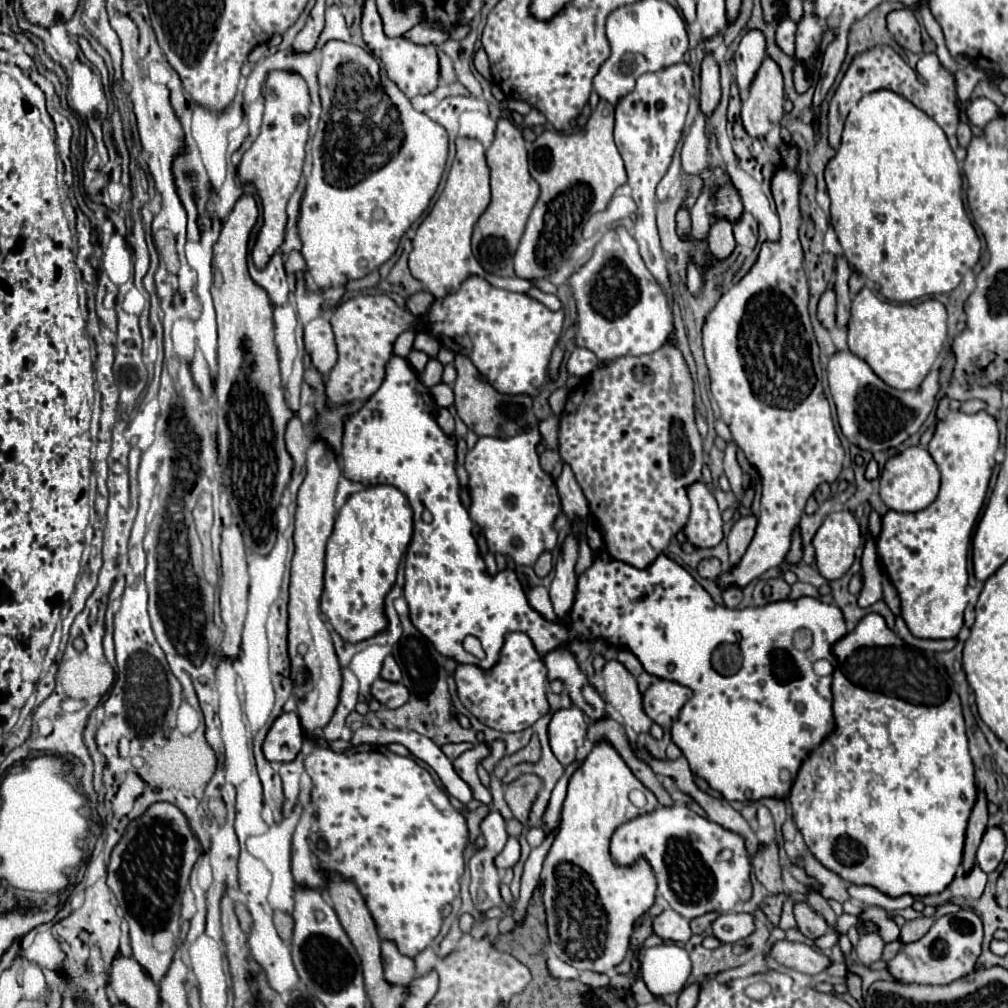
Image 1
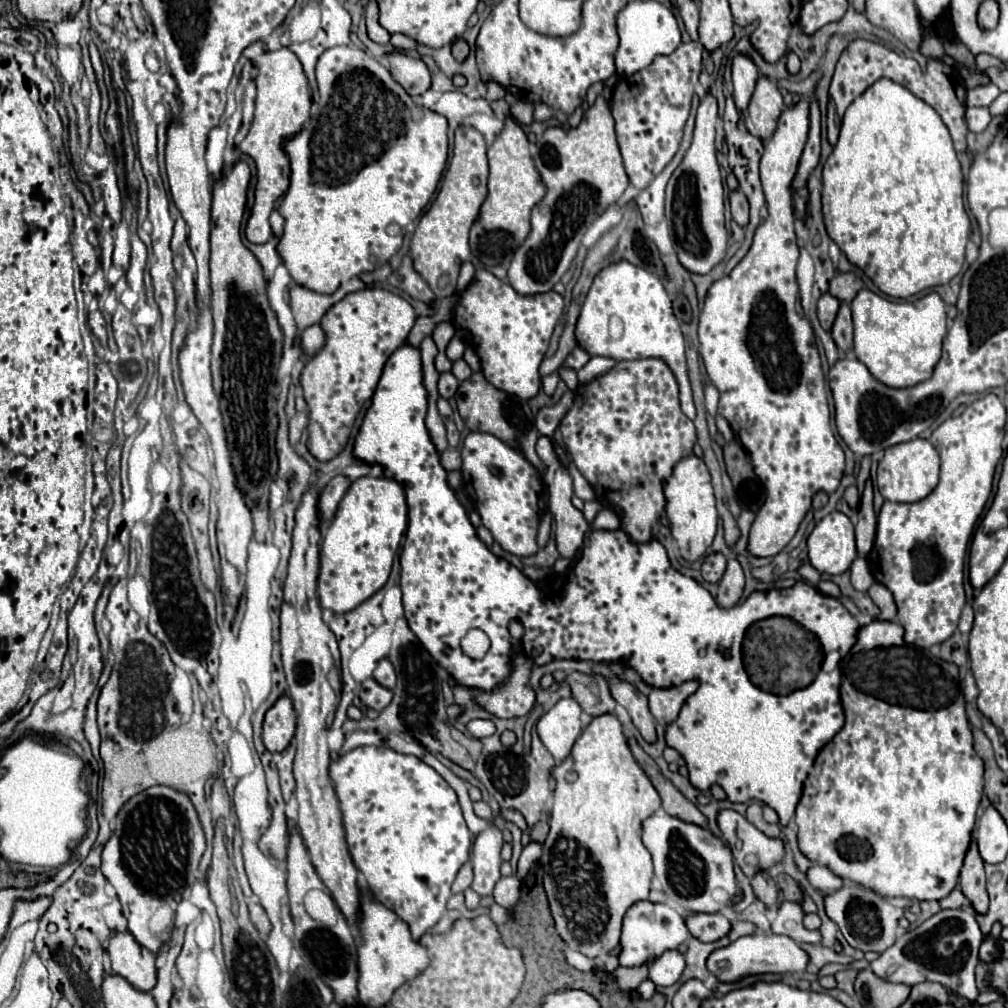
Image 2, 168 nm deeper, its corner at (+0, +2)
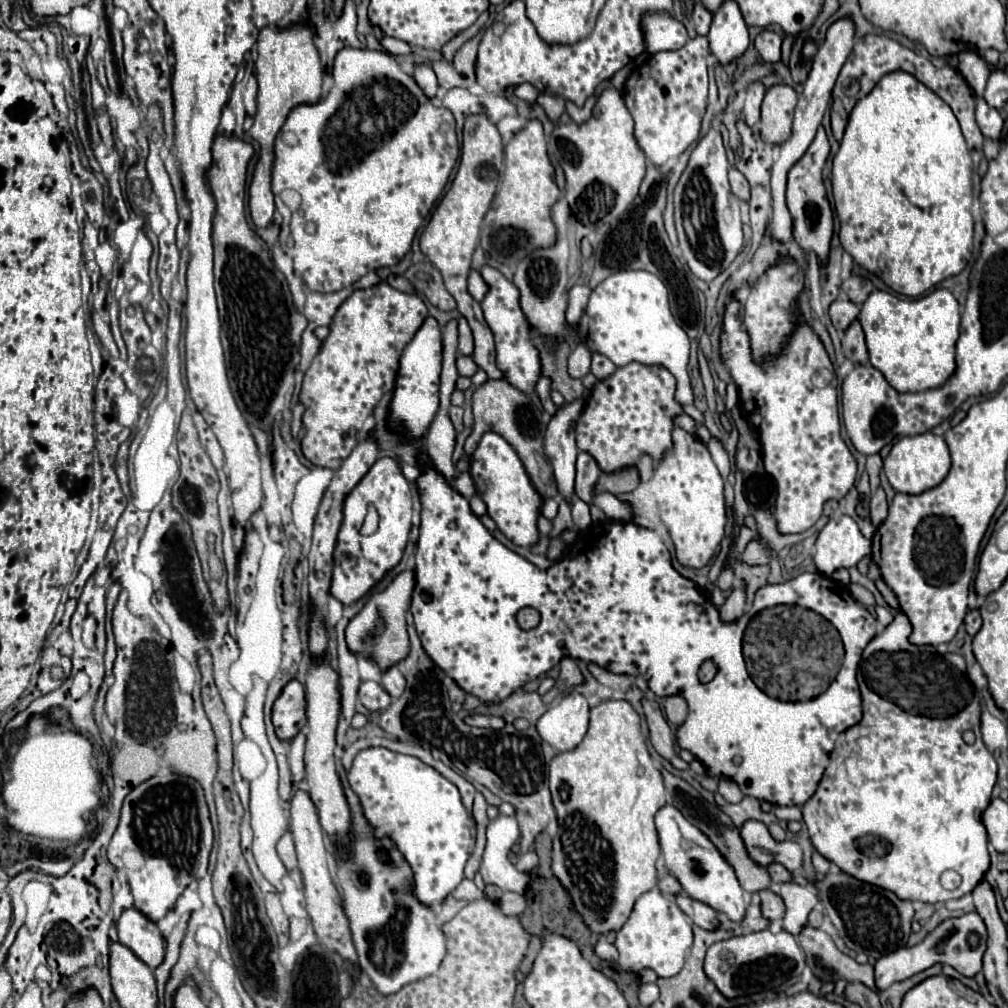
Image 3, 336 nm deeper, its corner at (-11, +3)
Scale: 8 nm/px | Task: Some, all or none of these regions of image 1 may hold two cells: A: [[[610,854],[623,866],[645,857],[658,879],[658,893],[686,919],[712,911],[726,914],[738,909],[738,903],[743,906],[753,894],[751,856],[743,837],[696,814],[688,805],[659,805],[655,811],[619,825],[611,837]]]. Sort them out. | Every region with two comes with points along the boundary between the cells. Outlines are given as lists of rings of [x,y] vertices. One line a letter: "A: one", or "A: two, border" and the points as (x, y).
A: one

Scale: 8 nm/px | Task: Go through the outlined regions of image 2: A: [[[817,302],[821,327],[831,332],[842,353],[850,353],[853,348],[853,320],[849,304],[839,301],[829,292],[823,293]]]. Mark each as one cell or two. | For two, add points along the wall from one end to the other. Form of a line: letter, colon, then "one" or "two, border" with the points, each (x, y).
A: two, border (840, 301), (830, 329), (831, 331)

